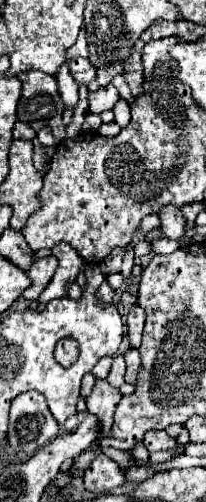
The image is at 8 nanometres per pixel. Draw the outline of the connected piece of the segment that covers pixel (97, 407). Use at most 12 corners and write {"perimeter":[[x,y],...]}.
{"perimeter":[[96,380],[86,398],[90,414],[98,416],[100,438],[108,436],[120,402],[118,388]]}

